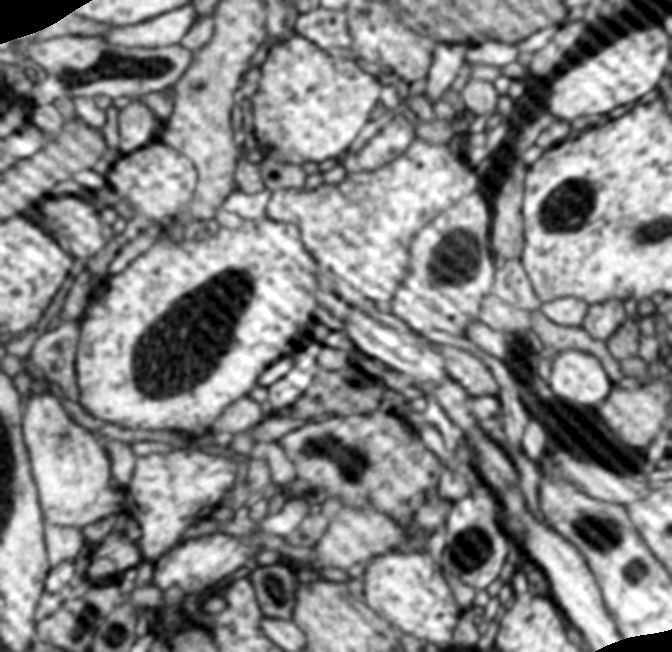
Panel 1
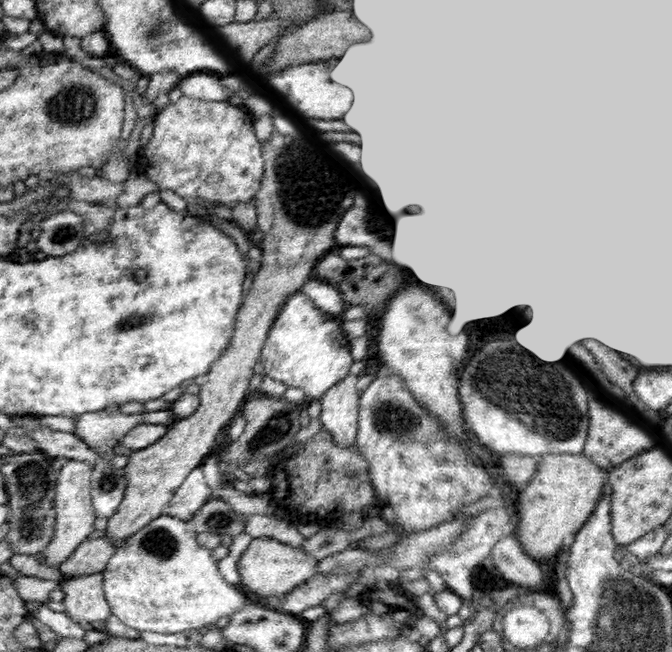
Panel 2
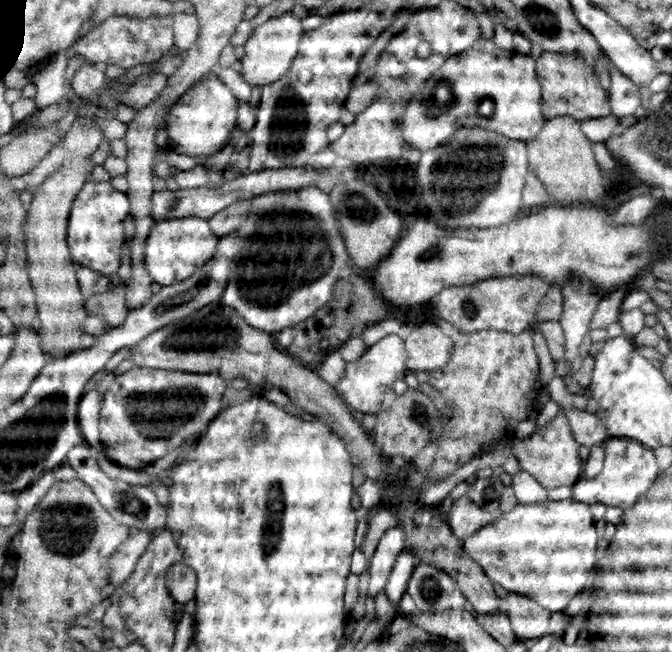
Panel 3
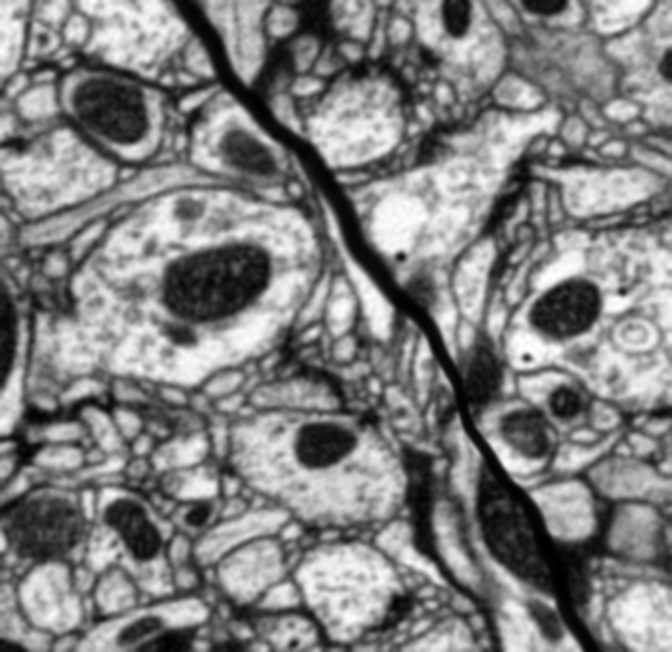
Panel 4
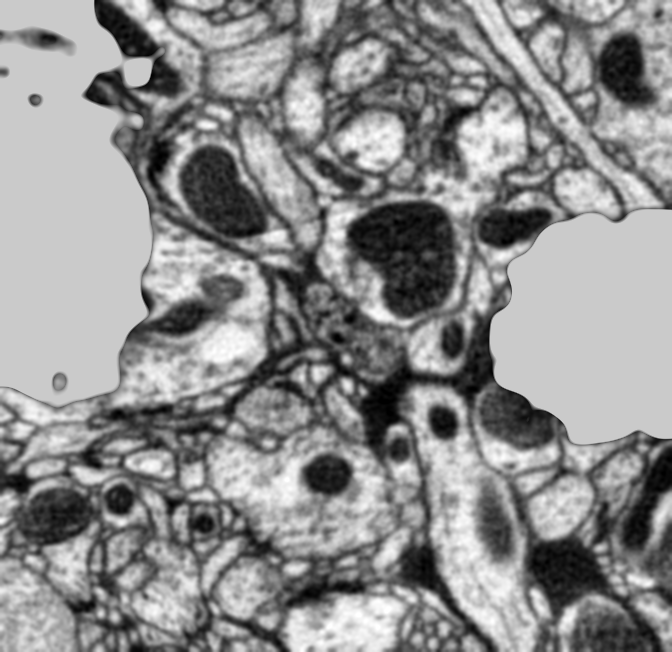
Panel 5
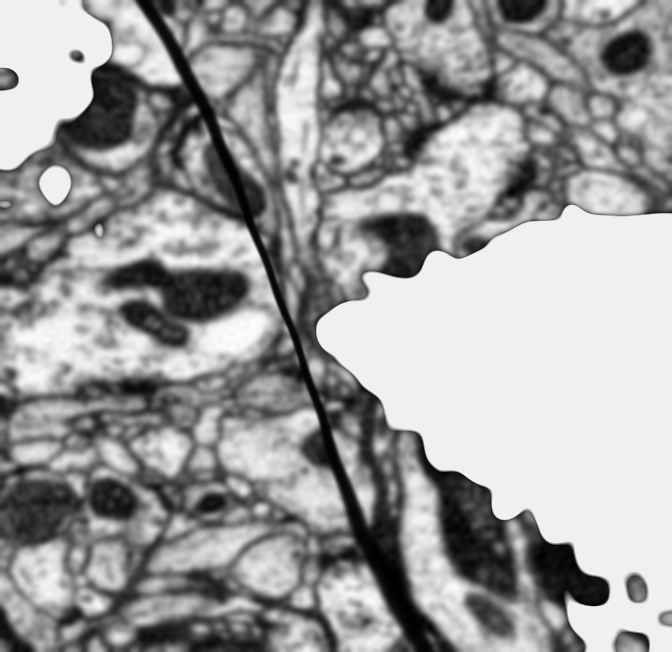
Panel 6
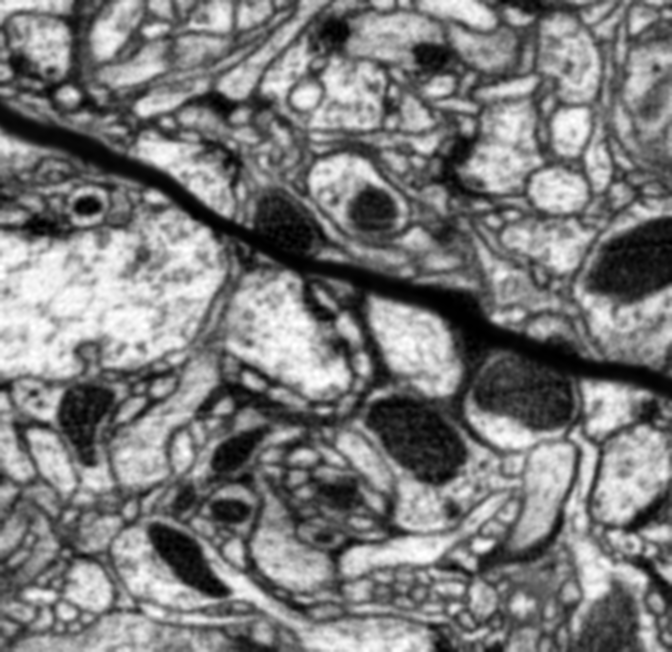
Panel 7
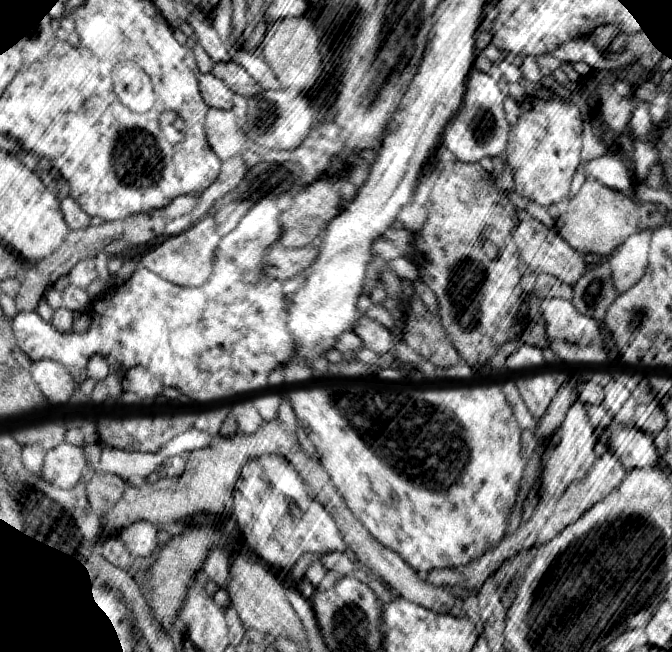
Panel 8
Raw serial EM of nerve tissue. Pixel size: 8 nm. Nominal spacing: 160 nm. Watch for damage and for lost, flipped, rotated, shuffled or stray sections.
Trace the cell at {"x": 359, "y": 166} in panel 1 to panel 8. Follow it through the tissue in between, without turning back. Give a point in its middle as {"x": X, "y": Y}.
{"x": 140, "y": 380}

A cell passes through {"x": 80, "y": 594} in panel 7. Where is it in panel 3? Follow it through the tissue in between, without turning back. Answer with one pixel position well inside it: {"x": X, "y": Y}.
{"x": 529, "y": 618}

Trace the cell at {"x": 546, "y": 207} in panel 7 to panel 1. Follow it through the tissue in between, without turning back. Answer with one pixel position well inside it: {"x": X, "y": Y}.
{"x": 629, "y": 70}

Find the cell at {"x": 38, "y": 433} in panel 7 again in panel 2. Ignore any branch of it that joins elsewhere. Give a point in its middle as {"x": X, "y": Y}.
{"x": 75, "y": 520}

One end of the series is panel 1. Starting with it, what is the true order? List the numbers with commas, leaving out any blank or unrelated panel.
1, 8, 4, 6, 5, 3, 2, 7

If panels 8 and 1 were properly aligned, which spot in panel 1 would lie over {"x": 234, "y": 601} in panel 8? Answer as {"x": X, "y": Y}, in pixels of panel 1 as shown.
{"x": 97, "y": 112}

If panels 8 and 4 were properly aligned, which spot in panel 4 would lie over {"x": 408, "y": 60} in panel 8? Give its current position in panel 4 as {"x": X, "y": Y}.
{"x": 497, "y": 547}

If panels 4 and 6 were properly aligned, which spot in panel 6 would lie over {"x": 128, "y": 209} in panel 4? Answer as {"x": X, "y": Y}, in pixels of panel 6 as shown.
{"x": 117, "y": 212}

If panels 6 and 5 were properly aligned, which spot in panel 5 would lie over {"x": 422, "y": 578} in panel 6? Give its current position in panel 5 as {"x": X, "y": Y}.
{"x": 452, "y": 573}

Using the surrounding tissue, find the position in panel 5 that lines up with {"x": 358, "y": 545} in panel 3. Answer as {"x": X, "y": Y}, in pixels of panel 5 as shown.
{"x": 149, "y": 416}

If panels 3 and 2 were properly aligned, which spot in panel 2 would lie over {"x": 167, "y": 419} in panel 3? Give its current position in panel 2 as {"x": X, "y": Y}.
{"x": 210, "y": 171}

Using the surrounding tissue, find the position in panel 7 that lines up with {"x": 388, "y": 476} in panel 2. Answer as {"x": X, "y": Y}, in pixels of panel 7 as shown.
{"x": 408, "y": 486}

